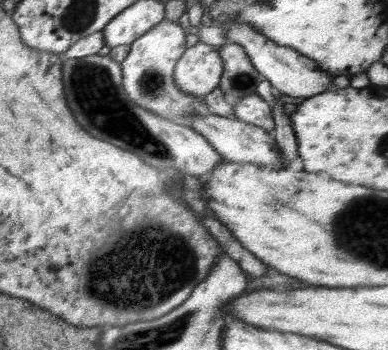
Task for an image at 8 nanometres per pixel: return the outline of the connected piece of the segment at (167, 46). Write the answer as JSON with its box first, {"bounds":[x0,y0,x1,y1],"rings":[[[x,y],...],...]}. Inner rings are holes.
{"bounds":[120,21,197,125],"rings":[[[161,21],[156,27],[130,44],[130,51],[120,63],[122,86],[127,97],[139,107],[181,125],[197,114],[193,105],[197,97],[179,90],[174,81],[174,69],[178,59],[187,50],[186,34],[177,22]]]}

